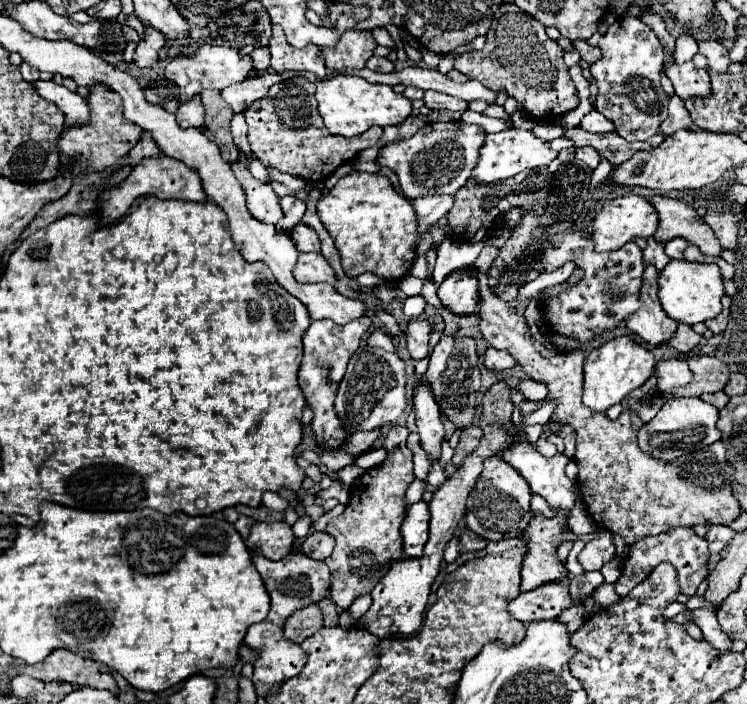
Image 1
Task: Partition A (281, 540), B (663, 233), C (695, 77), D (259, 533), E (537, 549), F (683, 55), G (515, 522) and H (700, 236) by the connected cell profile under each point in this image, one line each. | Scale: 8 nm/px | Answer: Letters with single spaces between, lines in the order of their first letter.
A D
B H
C
E
F
G

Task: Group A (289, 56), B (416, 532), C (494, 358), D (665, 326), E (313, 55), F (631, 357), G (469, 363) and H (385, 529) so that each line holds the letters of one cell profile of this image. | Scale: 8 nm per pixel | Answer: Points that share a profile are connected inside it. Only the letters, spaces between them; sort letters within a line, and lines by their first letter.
A E
B
C
D
F
G
H

